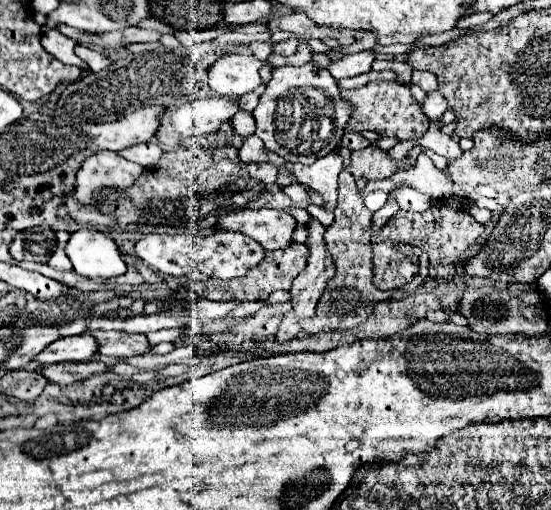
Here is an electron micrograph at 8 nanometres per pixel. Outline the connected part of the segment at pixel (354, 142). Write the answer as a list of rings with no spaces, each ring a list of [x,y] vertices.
[[[344,133],[342,147],[354,151],[354,149],[364,149],[364,147],[368,147],[368,145],[370,145],[370,141],[366,141],[362,135],[358,135],[358,133]]]

